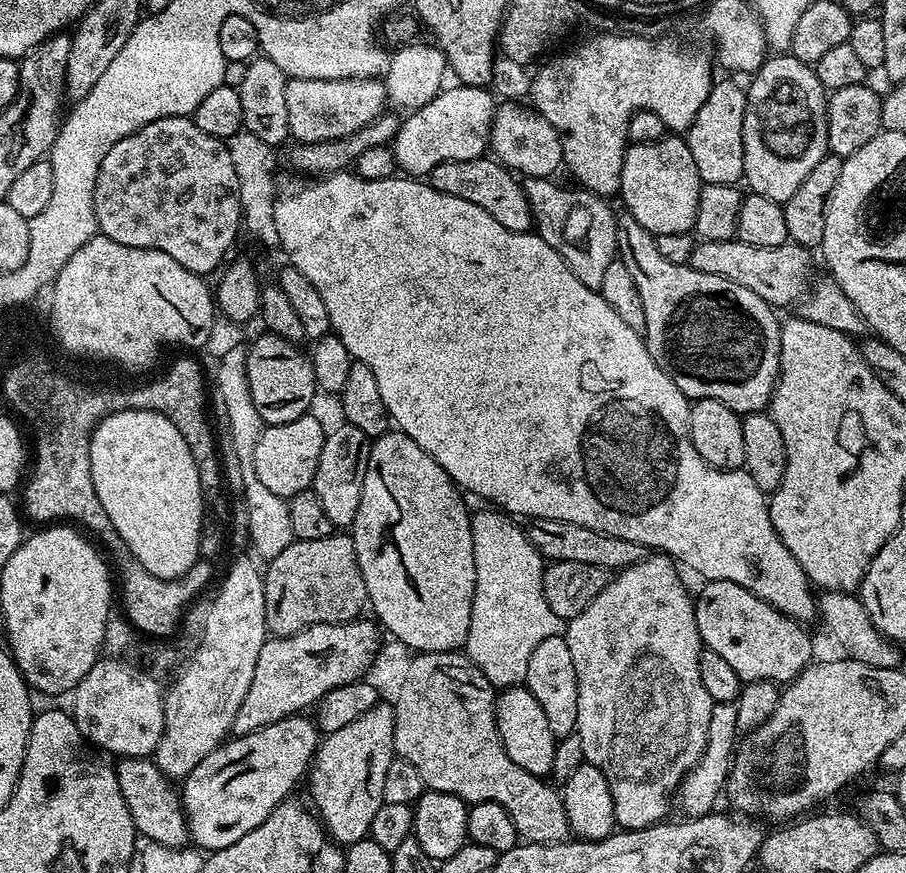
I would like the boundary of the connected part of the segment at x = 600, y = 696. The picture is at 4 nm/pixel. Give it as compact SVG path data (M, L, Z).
M648 554L644 559L637 562L637 564L631 564L629 568L621 568L615 573L616 576L605 583L604 588L600 591L596 597L590 602L590 606L586 606L586 610L582 610L582 614L575 616L573 620L567 621L566 627L563 629L562 635L564 640L570 646L570 658L574 658L574 674L576 675L576 681L578 682L578 722L576 723L575 736L582 738L582 750L584 751L585 761L594 766L598 766L598 770L602 770L602 774L606 774L606 782L610 782L610 794L614 798L614 814L616 815L617 825L621 829L631 830L633 828L649 828L651 824L659 824L665 819L664 816L668 812L668 800L670 804L670 797L675 793L676 789L680 787L682 779L681 774L688 771L700 761L700 755L704 752L706 746L706 738L708 737L708 731L710 730L710 714L712 713L712 699L710 694L706 694L706 686L702 686L702 673L698 671L700 665L700 654L702 651L702 645L700 642L700 635L698 634L698 626L696 625L696 606L693 597L688 597L688 588L680 581L681 569L677 567L671 556L667 554Z

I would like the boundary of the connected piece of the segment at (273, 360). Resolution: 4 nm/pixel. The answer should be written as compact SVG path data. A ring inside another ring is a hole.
M263 335L247 345L246 378L250 382L250 398L254 398L254 407L262 414L265 425L294 422L294 418L311 409L308 407L312 399L318 396L312 361L303 347L280 336Z

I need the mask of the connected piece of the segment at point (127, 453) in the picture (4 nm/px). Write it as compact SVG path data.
M150 409L112 412L92 431L88 457L98 502L102 502L102 510L106 510L110 522L114 522L114 530L118 530L135 560L163 580L177 580L198 563L201 559L200 534L206 527L206 503L194 456L170 418Z

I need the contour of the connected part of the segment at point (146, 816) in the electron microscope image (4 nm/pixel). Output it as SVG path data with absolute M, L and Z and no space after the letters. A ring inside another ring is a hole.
M125 756L115 761L114 767L116 769L116 777L118 778L118 786L122 790L122 798L126 798L130 814L134 818L134 826L137 833L141 837L144 836L145 841L161 844L164 847L172 847L183 849L189 843L190 837L188 835L188 826L184 818L184 805L182 803L182 796L179 791L174 789L173 781L164 776L155 759L145 758L142 756Z

